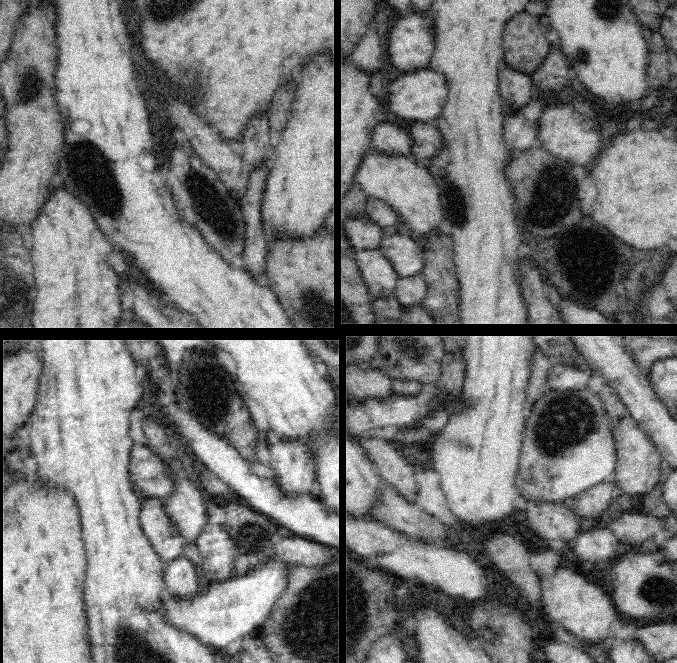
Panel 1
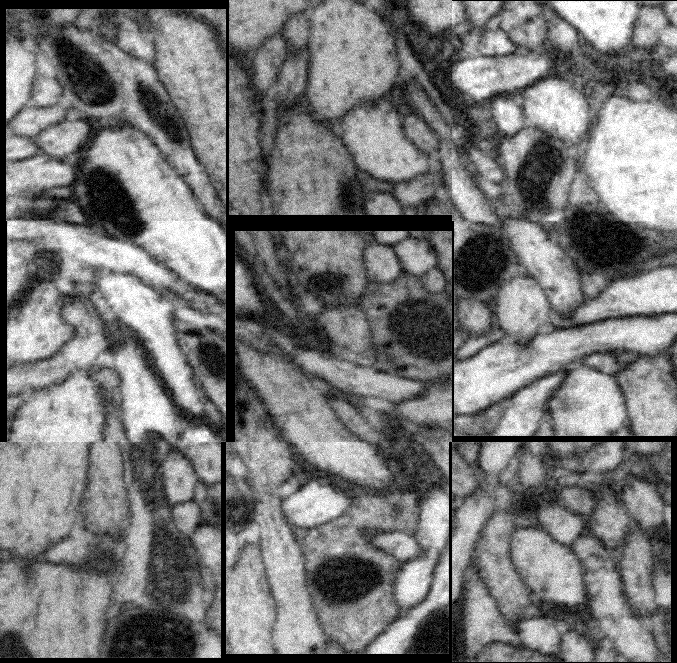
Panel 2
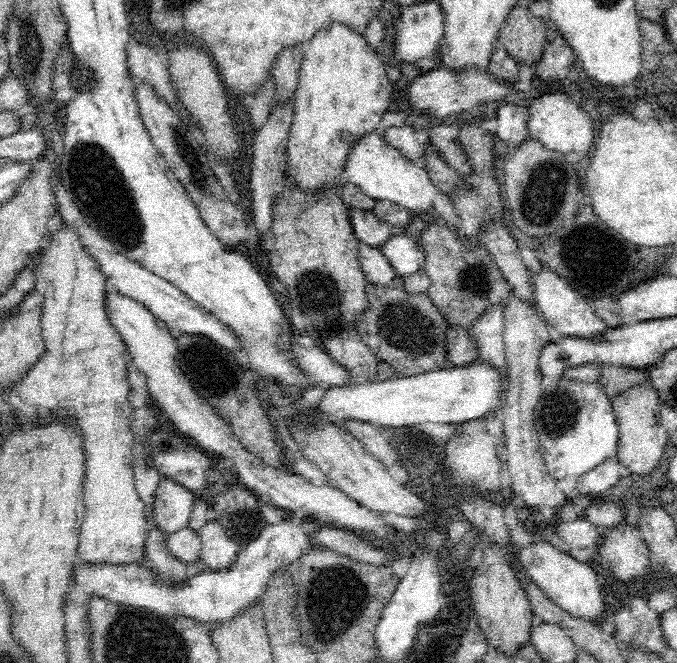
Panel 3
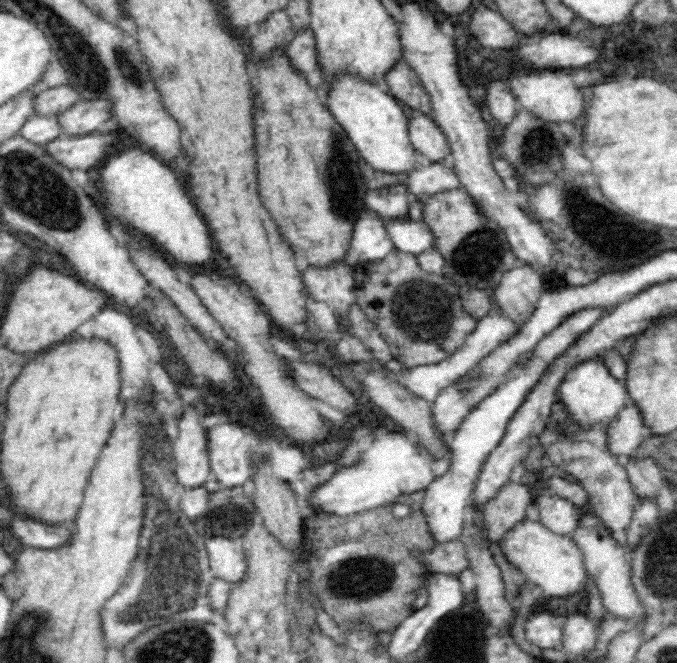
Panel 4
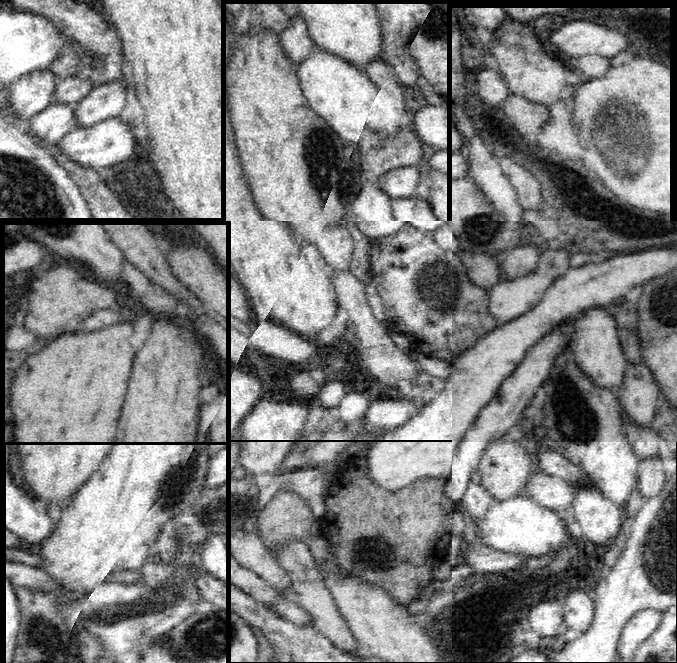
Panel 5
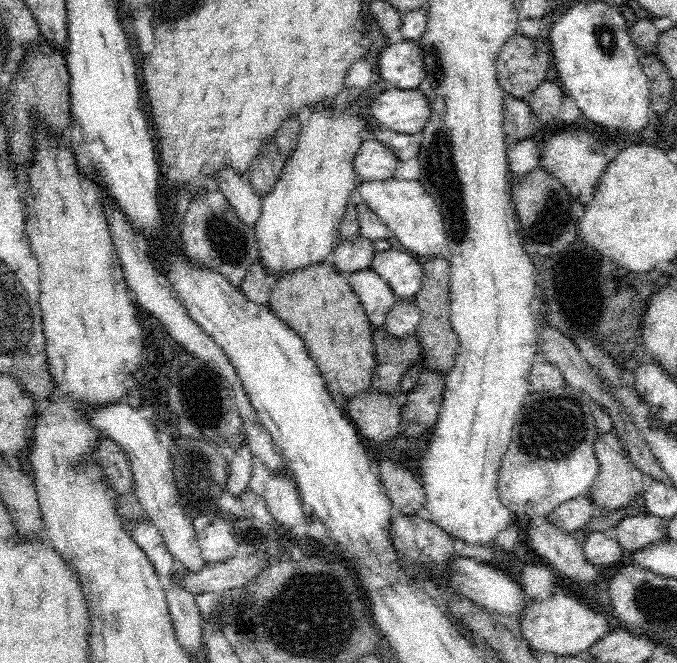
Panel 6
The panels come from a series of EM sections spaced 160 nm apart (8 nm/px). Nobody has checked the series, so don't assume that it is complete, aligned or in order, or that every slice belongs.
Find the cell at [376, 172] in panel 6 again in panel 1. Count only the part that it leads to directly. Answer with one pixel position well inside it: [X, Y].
[395, 139]

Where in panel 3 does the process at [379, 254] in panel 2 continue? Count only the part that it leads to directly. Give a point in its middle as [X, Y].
[377, 268]

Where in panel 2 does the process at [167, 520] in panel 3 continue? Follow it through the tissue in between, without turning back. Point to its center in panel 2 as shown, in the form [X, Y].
[180, 477]

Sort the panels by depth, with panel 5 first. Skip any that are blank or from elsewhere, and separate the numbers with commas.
5, 4, 2, 3, 1, 6

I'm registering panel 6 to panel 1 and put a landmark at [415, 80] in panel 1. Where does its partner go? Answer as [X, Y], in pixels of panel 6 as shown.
[413, 88]

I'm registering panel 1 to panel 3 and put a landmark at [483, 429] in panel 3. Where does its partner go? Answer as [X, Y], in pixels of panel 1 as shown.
[490, 433]

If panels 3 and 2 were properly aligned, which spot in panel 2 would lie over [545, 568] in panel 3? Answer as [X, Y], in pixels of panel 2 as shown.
[539, 566]

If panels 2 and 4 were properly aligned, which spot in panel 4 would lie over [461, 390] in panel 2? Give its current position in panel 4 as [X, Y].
[459, 397]

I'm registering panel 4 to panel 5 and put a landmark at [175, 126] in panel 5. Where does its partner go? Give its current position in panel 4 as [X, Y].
[186, 120]

